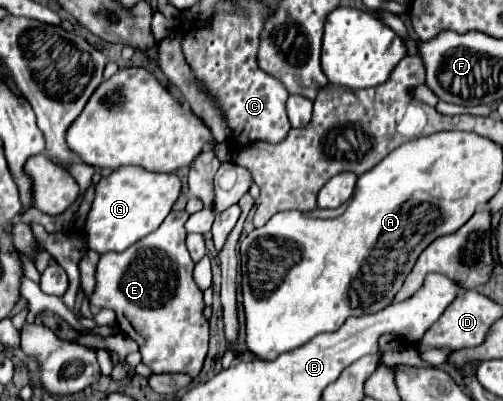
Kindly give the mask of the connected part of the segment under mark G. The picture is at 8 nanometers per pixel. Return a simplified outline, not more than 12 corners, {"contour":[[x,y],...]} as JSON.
{"contour":[[122,166],[96,184],[84,244],[122,252],[180,196],[176,174]]}

